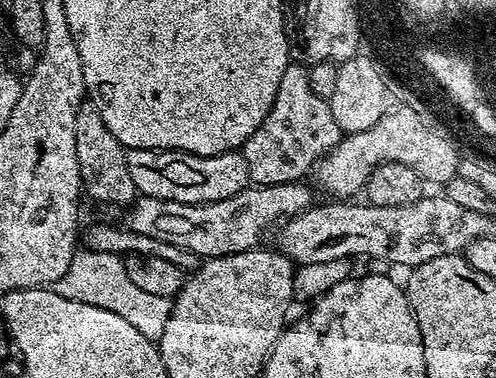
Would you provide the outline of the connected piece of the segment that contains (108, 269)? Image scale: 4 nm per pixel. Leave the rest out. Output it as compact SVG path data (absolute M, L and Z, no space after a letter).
M86 249L76 250L73 261L69 261L69 269L61 273L61 277L53 284L53 289L61 297L69 297L69 301L81 301L81 305L97 305L97 309L109 309L109 313L117 313L141 337L149 337L158 341L161 333L165 333L165 321L169 321L172 300L157 297L153 293L143 291L125 273L124 256L113 253L97 253Z

